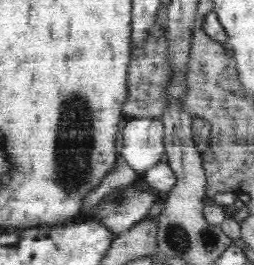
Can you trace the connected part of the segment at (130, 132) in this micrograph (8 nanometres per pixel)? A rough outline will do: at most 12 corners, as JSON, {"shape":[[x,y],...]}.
{"shape":[[126,118],[121,156],[136,172],[161,163],[160,118]]}

